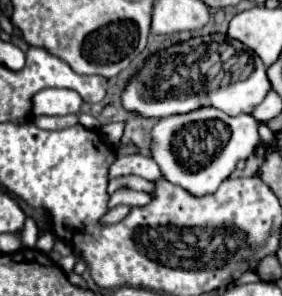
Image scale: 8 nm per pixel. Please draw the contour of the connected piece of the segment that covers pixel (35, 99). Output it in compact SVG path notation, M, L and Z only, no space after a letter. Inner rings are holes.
M46 88L32 96L32 114L34 116L64 116L80 112L82 98L74 90Z

